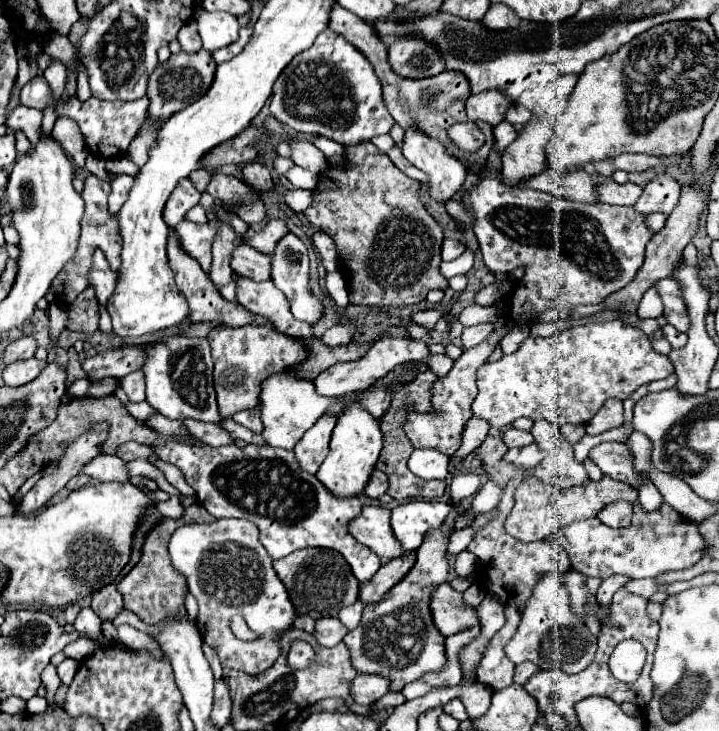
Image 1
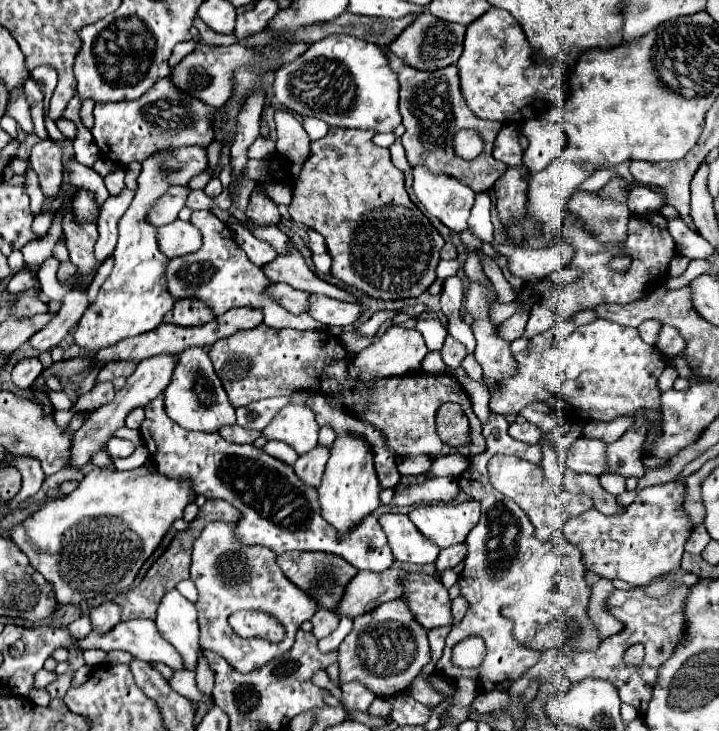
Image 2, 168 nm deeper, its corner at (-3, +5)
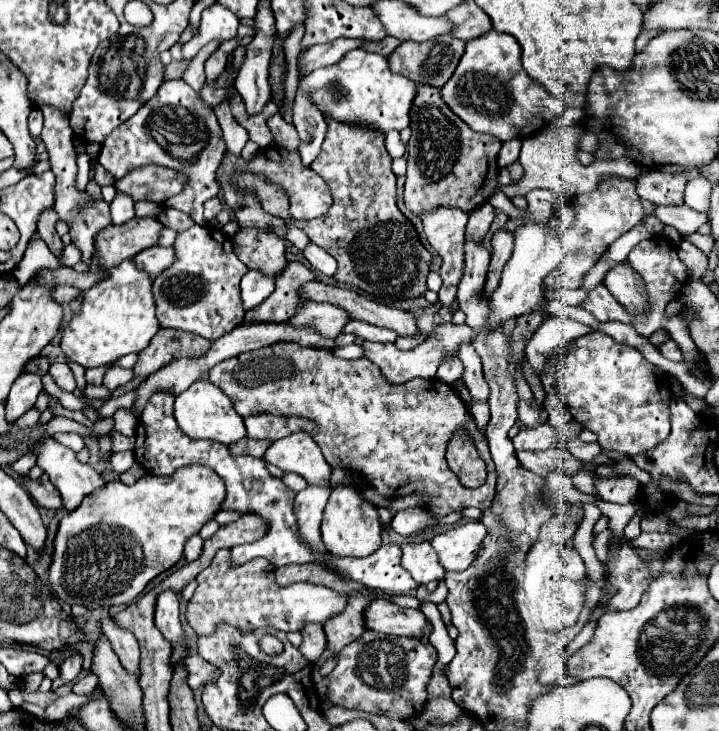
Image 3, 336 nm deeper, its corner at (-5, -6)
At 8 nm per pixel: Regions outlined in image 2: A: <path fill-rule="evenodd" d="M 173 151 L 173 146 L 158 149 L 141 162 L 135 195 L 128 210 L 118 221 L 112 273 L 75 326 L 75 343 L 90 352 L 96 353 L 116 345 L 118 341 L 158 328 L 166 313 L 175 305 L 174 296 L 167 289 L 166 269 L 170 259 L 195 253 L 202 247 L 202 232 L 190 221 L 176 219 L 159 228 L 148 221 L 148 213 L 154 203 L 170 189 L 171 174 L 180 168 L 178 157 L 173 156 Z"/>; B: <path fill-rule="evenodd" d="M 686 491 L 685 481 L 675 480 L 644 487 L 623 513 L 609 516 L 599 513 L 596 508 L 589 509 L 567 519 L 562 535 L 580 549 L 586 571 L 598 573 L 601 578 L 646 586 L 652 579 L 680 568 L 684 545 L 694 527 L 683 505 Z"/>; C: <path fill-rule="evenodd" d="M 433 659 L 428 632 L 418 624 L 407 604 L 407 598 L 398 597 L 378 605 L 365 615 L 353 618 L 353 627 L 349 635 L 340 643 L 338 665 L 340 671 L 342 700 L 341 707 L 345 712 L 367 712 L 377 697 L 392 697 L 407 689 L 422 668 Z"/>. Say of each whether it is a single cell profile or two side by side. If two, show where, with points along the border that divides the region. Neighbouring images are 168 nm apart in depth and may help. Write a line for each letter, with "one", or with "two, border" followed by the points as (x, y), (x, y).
A: two, border (158, 228), (157, 245), (169, 259)
B: one
C: two, border (341, 684), (349, 680), (359, 680), (375, 695)

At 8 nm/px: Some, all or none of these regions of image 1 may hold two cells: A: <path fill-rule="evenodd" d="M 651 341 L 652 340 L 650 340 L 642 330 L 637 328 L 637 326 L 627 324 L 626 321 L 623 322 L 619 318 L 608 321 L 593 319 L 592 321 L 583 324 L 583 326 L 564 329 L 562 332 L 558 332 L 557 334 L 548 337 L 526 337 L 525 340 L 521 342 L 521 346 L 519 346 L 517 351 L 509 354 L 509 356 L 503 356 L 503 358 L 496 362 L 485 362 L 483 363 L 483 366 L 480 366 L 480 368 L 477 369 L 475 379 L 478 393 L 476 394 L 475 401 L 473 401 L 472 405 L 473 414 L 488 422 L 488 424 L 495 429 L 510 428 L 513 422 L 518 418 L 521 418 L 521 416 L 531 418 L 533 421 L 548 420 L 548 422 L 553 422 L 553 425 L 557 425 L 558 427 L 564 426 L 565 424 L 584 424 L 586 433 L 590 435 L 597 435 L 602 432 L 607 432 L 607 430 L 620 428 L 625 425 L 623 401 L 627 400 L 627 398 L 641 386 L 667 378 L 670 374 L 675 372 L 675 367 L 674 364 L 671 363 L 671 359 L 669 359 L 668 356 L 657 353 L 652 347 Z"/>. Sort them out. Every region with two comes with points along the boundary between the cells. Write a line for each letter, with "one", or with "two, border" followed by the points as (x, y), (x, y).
A: two, border (622, 401), (616, 398), (607, 399), (592, 418), (584, 424)

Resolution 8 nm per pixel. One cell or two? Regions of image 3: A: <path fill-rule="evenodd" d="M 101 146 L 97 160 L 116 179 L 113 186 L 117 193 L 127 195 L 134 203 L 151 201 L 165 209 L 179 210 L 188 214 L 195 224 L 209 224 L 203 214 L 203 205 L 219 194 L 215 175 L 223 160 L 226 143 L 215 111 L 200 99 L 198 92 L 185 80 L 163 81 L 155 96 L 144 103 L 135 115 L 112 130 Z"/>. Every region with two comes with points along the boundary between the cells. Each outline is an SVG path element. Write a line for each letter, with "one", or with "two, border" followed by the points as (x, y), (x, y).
A: two, border (116, 179), (139, 165), (152, 163), (178, 171), (184, 177), (183, 187), (162, 204)

